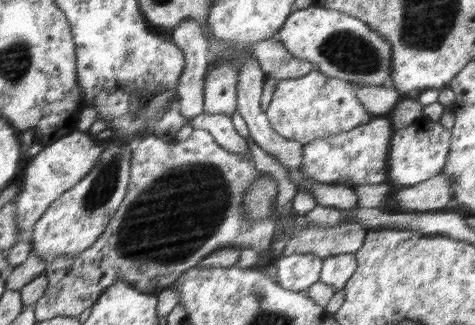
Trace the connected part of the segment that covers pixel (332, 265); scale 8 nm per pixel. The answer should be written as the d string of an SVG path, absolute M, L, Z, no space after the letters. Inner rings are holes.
M338 254L323 258L318 282L331 285L337 292L352 277L357 270L357 265L358 262L357 259L354 259L354 254Z

